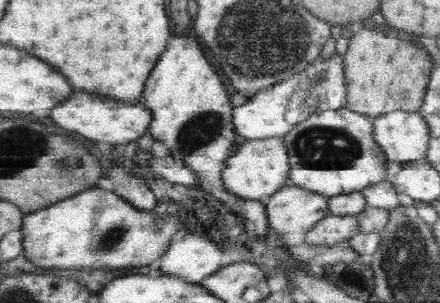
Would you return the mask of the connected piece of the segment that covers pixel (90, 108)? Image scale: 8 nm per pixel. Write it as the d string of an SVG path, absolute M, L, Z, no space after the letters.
M73 93L67 99L67 103L63 101L55 109L48 111L47 115L60 128L73 131L94 143L105 142L115 147L135 142L150 131L151 123L153 123L153 112L143 103L127 105L115 98L99 97L91 93Z

